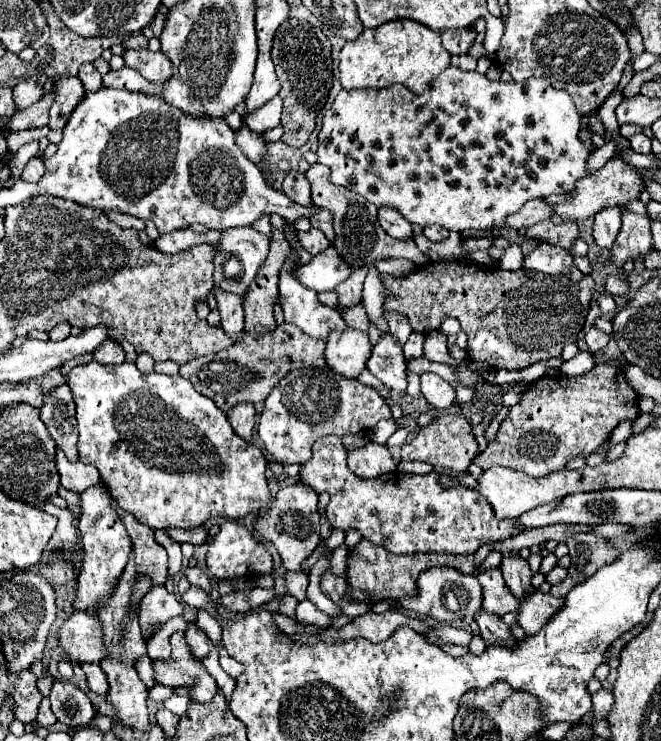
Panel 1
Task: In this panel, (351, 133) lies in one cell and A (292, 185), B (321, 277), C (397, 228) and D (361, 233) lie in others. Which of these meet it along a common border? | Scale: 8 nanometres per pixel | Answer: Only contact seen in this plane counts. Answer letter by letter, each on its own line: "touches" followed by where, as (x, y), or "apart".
A: apart
B: apart
C: touches (397, 211)
D: touches (347, 187)

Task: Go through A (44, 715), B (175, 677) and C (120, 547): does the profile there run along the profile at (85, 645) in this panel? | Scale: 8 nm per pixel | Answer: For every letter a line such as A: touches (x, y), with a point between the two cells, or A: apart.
A: apart
B: apart
C: touches (87, 613)

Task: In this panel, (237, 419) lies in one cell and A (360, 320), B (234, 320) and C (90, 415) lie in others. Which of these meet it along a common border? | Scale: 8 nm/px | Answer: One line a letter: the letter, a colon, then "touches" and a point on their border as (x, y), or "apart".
A: apart
B: apart
C: touches (233, 429)

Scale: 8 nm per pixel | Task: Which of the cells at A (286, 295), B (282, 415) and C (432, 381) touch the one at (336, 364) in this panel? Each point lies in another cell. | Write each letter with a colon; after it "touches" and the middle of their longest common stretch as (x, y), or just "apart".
A: touches (334, 331)
B: touches (339, 374)
C: apart

